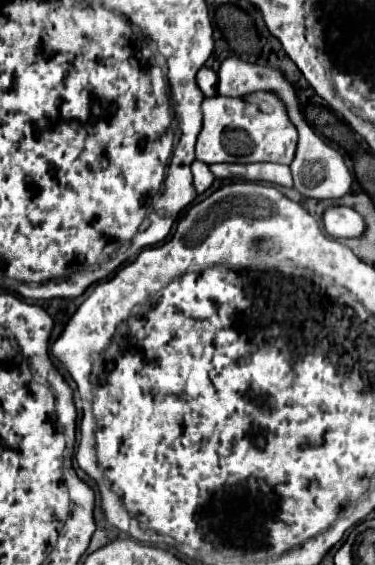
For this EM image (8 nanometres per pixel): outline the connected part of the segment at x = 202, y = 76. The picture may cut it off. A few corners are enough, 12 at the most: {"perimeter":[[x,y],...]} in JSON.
{"perimeter":[[210,68],[196,74],[204,96],[216,96],[218,76]]}

